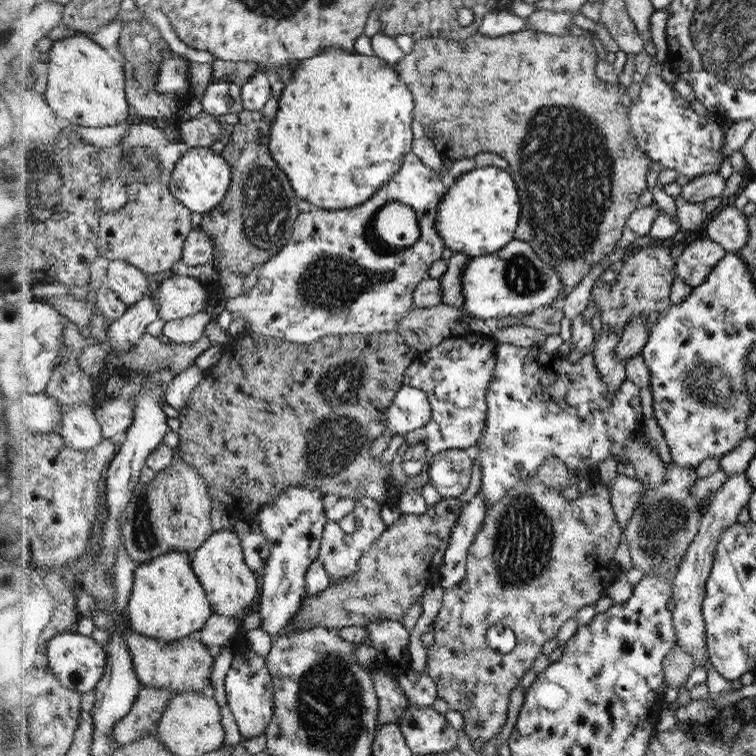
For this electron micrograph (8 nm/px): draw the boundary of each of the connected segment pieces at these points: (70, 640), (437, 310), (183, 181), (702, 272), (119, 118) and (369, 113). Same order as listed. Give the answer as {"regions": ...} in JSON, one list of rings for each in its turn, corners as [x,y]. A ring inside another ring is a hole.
{"regions":[[[[74,630],[62,633],[44,644],[44,658],[48,658],[51,671],[64,685],[81,693],[96,691],[109,670],[106,646],[97,638],[92,638],[92,635],[84,636]]],[[[440,303],[430,308],[413,306],[399,324],[404,341],[419,354],[452,337],[452,324],[463,318],[458,308]]],[[[212,147],[190,148],[182,160],[178,162],[171,184],[173,194],[193,212],[202,215],[211,213],[225,202],[233,187],[233,166],[223,154]]],[[[702,236],[692,240],[684,248],[677,258],[676,272],[692,288],[704,285],[709,274],[726,256],[726,253],[727,250],[724,250],[718,242]]],[[[70,32],[67,37],[50,42],[48,47],[44,47],[37,63],[42,63],[44,66],[45,96],[53,109],[52,113],[56,114],[62,122],[90,128],[106,128],[107,126],[118,126],[130,118],[132,104],[127,96],[125,63],[118,62],[106,48],[102,48],[89,35],[81,36],[77,32]]],[[[330,48],[325,49],[321,53],[306,61],[298,62],[295,68],[291,82],[282,90],[279,98],[279,107],[277,116],[272,124],[272,132],[270,132],[270,156],[278,166],[286,173],[289,182],[293,186],[293,190],[297,194],[297,198],[307,201],[314,208],[324,210],[342,210],[357,207],[370,201],[378,190],[383,189],[386,184],[394,176],[405,162],[405,156],[411,151],[412,146],[412,108],[416,108],[416,104],[412,102],[412,94],[407,84],[398,76],[395,67],[390,67],[384,60],[377,58],[376,55],[367,56],[358,53],[350,53],[341,49]]]]}

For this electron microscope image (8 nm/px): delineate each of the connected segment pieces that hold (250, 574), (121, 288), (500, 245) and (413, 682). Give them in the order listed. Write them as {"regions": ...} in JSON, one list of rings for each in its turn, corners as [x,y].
{"regions":[[[[231,531],[215,533],[196,553],[193,568],[206,587],[215,613],[240,618],[253,610],[260,599],[260,580],[249,566],[245,556],[245,544],[241,535]]],[[[113,260],[108,269],[108,285],[112,287],[129,307],[142,301],[150,290],[148,275],[134,264]]],[[[497,166],[477,167],[454,182],[437,213],[441,237],[452,252],[481,257],[497,253],[515,239],[522,205],[520,192],[508,172]]],[[[408,669],[397,680],[408,704],[416,707],[430,706],[436,700],[436,685],[426,673]]]]}

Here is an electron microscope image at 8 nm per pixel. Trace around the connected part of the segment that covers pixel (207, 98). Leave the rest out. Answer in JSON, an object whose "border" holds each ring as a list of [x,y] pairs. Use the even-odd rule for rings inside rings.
{"border":[[[213,79],[206,89],[201,103],[209,114],[216,116],[236,113],[240,115],[246,109],[243,88],[234,82],[226,82],[225,79]]]}

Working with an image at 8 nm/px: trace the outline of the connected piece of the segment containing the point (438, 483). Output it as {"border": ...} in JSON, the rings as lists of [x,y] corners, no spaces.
{"border":[[[450,449],[438,453],[427,464],[429,484],[443,496],[457,498],[468,488],[474,459],[468,450]]]}

